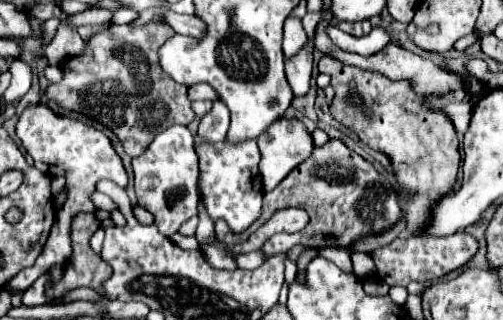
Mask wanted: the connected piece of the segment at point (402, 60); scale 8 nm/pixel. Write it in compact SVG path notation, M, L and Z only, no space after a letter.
M326 20L318 26L318 36L316 36L314 42L316 42L316 50L324 52L326 56L334 56L336 60L340 60L344 64L354 64L354 66L364 68L364 70L380 72L380 74L384 74L390 80L414 80L414 88L416 88L418 94L446 94L450 90L462 88L460 86L460 80L454 74L448 74L448 72L440 70L432 60L426 60L426 58L422 58L418 54L412 54L412 52L408 52L408 50L404 50L404 48L400 48L396 44L388 44L384 50L380 50L380 52L376 52L374 56L368 56L368 58L356 56L356 54L350 54L350 52L344 52L338 46L334 46L330 42L330 38L324 34L324 24L326 24Z

